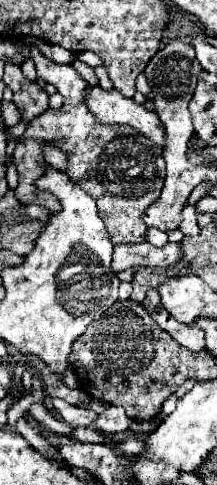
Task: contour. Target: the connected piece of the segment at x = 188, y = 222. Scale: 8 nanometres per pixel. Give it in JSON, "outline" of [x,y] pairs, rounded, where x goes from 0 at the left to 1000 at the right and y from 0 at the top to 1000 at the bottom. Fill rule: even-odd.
{"outline":[[[853,423],[843,431],[843,460],[825,464],[843,485],[917,485],[917,460],[908,460],[908,439],[899,439],[899,423]]]}

